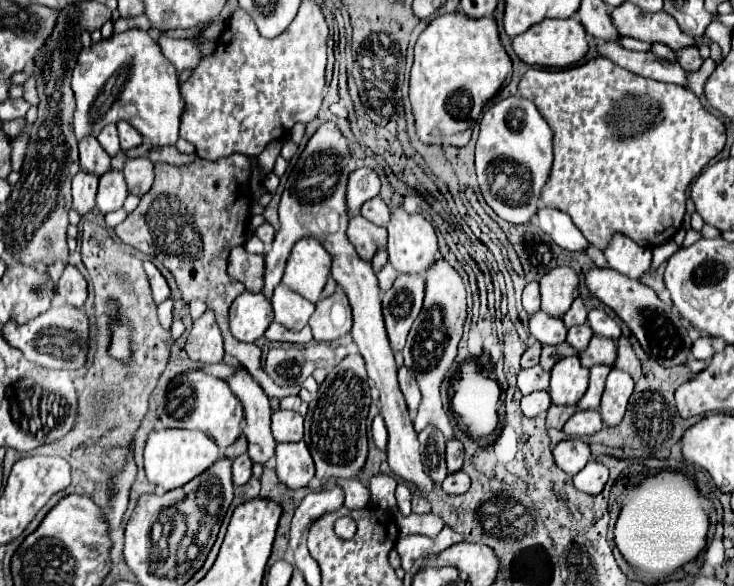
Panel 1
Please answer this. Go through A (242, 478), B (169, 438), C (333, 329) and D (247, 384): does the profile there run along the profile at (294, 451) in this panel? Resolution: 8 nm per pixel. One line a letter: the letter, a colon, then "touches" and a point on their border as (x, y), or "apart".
A: apart
B: apart
C: apart
D: touches (274, 451)

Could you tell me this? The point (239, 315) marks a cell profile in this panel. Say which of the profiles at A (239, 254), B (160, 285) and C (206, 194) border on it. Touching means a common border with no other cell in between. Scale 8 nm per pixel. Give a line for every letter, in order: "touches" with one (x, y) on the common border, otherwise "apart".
A: touches (253, 292)
B: apart
C: touches (228, 322)

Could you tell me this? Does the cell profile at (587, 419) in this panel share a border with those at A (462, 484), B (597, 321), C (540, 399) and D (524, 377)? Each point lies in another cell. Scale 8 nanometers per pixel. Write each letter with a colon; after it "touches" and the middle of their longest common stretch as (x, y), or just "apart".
A: apart
B: apart
C: apart
D: apart

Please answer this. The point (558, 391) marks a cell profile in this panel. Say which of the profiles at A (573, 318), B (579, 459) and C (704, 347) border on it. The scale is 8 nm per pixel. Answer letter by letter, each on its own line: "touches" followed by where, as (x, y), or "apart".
A: apart
B: apart
C: apart

